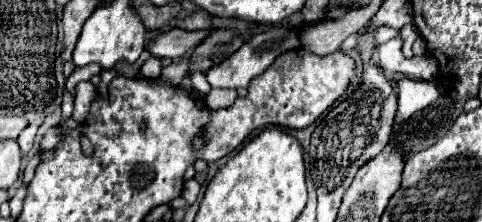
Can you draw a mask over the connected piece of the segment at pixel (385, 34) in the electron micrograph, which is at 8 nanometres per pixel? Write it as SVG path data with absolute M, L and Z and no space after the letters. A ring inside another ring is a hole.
M381 27L381 29L373 29L373 31L371 31L371 35L373 35L373 41L375 41L375 47L379 47L379 45L387 43L389 39L393 39L393 37L397 35L397 31L395 31L395 29Z

